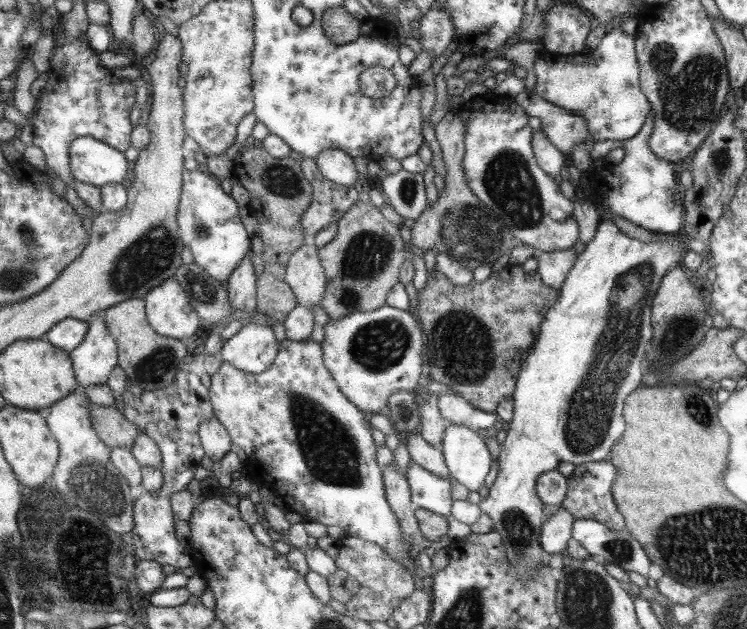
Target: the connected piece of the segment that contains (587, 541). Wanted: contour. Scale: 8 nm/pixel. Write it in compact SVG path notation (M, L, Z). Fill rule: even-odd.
M575 519L572 530L572 539L576 539L576 542L580 543L589 552L589 556L595 558L599 564L616 564L624 571L637 572L644 578L648 578L651 564L648 553L635 538L632 538L627 528L614 531L595 520Z

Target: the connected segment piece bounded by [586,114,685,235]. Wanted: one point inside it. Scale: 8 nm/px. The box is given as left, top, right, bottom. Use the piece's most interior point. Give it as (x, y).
(641, 188)

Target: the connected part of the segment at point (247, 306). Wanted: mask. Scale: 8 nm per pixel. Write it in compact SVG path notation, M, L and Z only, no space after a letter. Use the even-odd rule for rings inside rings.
M248 252L248 258L244 258L242 264L232 272L231 278L226 282L232 310L252 311L257 308L256 293L258 293L258 286L252 254L253 252Z

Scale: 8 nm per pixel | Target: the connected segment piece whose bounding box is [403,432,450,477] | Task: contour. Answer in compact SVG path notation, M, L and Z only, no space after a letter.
M412 432L403 436L410 459L418 465L422 465L427 472L436 476L450 477L447 462L443 456L441 446L432 447L418 432Z

